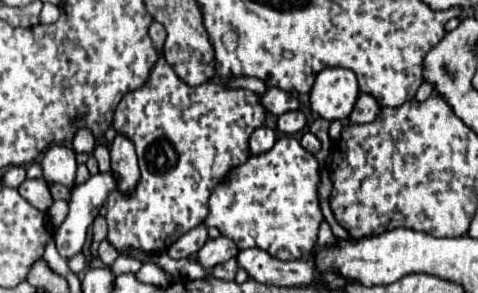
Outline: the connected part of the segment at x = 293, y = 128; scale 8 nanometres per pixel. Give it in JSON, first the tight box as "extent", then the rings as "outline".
{"extent":[278,110,306,134],"outline":[[[292,110],[278,116],[278,130],[284,134],[296,134],[306,126],[306,116],[302,110]]]}

